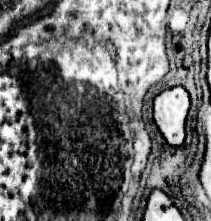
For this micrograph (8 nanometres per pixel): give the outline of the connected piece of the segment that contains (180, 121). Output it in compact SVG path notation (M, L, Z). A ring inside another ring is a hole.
M183 87L165 89L153 101L153 119L171 147L181 147L185 141L185 117L189 105L189 93Z

